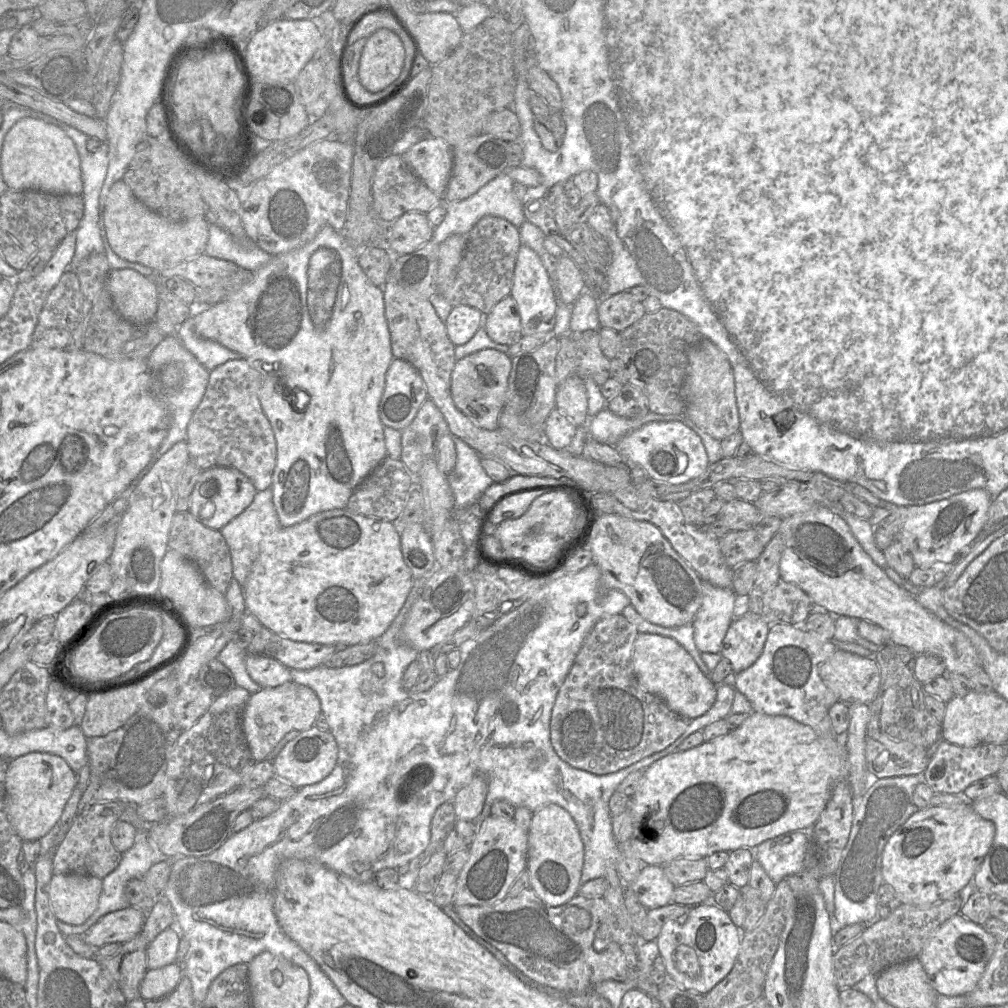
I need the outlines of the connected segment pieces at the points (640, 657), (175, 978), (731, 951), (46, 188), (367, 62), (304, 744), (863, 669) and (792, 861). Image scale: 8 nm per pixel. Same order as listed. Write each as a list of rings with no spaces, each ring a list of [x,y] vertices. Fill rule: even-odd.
[[[638,633],[633,644],[632,662],[639,685],[684,717],[695,719],[705,714],[715,702],[716,685],[702,673],[692,656],[671,637]]]
[[[178,963],[158,969],[147,969],[139,986],[141,999],[147,1001],[164,997],[174,990],[182,975],[182,967]]]
[[[705,902],[690,907],[686,915],[678,919],[668,920],[656,941],[671,981],[686,990],[705,995],[732,970],[741,937],[742,931],[725,910],[712,902]]]
[[[41,119],[19,120],[4,138],[2,178],[10,190],[38,190],[49,194],[82,195],[80,157],[73,140],[57,125]]]
[[[378,28],[365,39],[358,76],[362,86],[370,92],[380,92],[400,75],[405,50],[399,36],[386,28]]]
[[[316,726],[300,732],[289,741],[275,757],[275,777],[284,780],[300,789],[307,785],[316,784],[330,775],[338,760],[338,745],[330,731],[322,731]]]
[[[837,649],[819,666],[824,684],[845,703],[870,704],[880,689],[880,669],[873,657]]]
[[[794,831],[766,840],[753,849],[754,859],[777,885],[790,875],[800,874],[809,848],[807,831]]]

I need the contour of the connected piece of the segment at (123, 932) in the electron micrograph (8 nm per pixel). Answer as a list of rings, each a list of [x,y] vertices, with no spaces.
[[[128,905],[104,915],[83,935],[84,941],[95,948],[110,943],[125,943],[140,934],[146,913]]]

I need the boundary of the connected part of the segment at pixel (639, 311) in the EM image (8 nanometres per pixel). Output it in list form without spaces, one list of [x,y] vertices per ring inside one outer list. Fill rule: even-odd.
[[[628,290],[599,299],[598,317],[601,327],[620,332],[646,314],[642,301]]]

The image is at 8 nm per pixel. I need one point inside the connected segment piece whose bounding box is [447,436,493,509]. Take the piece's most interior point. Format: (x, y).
(468, 480)

